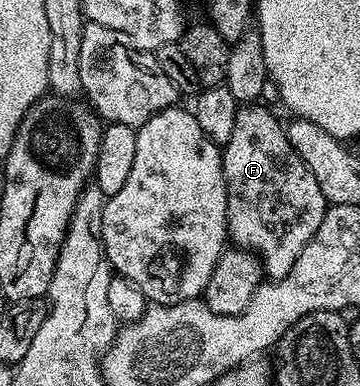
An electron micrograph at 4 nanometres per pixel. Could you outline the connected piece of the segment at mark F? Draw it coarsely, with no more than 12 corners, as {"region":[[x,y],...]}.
{"region":[[264,104],[223,143],[228,237],[275,280],[330,203]]}

